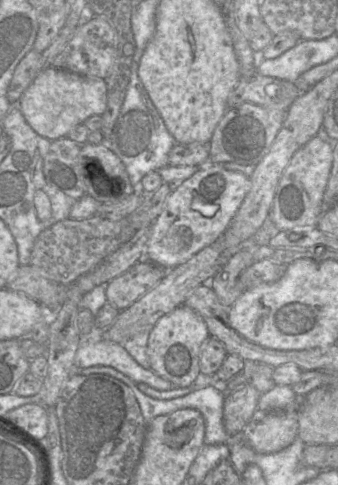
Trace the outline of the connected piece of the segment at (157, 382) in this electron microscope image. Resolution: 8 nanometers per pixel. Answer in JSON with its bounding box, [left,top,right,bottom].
[74,334,179,391]

